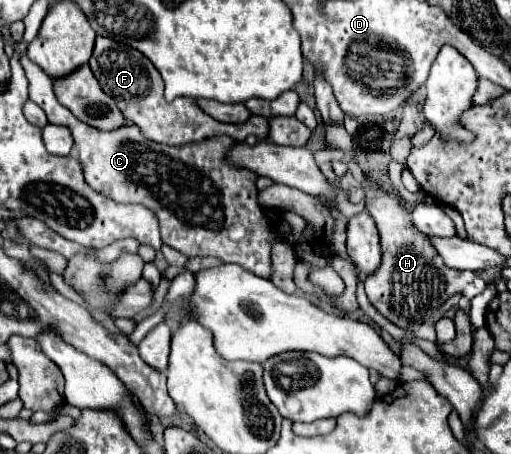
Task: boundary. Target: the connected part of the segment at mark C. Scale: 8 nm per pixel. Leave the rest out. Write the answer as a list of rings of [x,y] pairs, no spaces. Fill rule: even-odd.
[[[27,56],[21,58],[21,66],[29,80],[29,98],[45,110],[51,124],[61,124],[71,130],[83,172],[87,172],[87,184],[95,192],[113,202],[147,206],[159,218],[163,244],[189,258],[213,256],[223,262],[239,264],[257,276],[271,278],[271,240],[273,234],[277,234],[275,218],[269,212],[265,212],[267,216],[261,212],[255,188],[257,174],[225,164],[225,150],[229,150],[235,140],[229,136],[215,136],[185,146],[167,146],[147,140],[135,124],[101,132],[77,120],[57,102],[53,82],[49,82]],[[233,222],[243,224],[247,230],[239,242],[233,242],[227,234]]]

